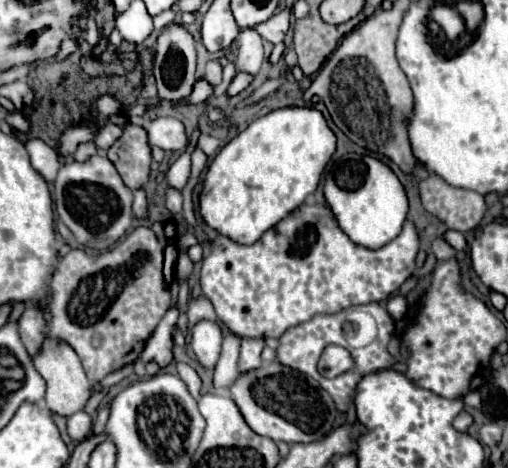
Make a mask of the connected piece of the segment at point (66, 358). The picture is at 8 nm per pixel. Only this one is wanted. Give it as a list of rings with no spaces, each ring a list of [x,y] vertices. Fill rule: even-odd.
[[[46,340],[40,356],[34,356],[34,366],[42,374],[42,378],[46,380],[46,386],[48,386],[46,388],[46,406],[52,414],[68,418],[86,406],[86,402],[90,400],[94,390],[92,390],[90,380],[84,374],[80,358],[76,356],[76,352],[66,342]]]

